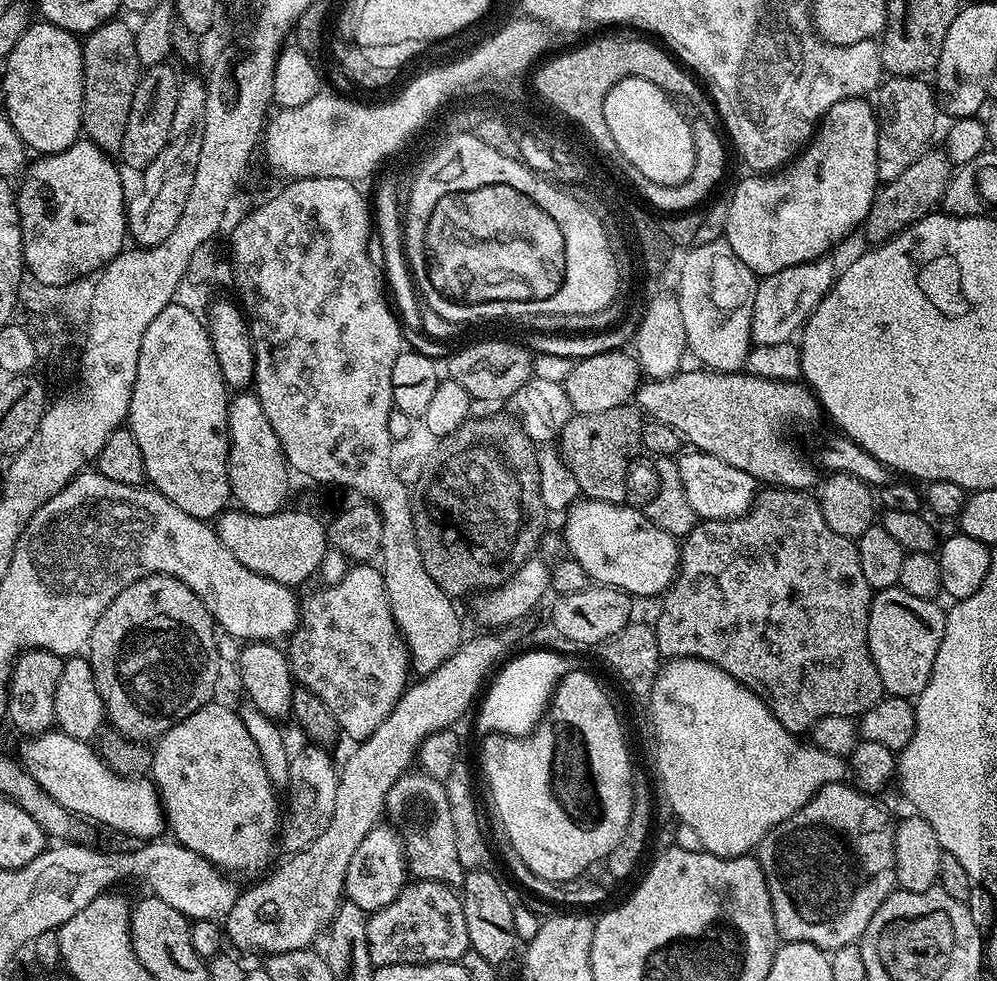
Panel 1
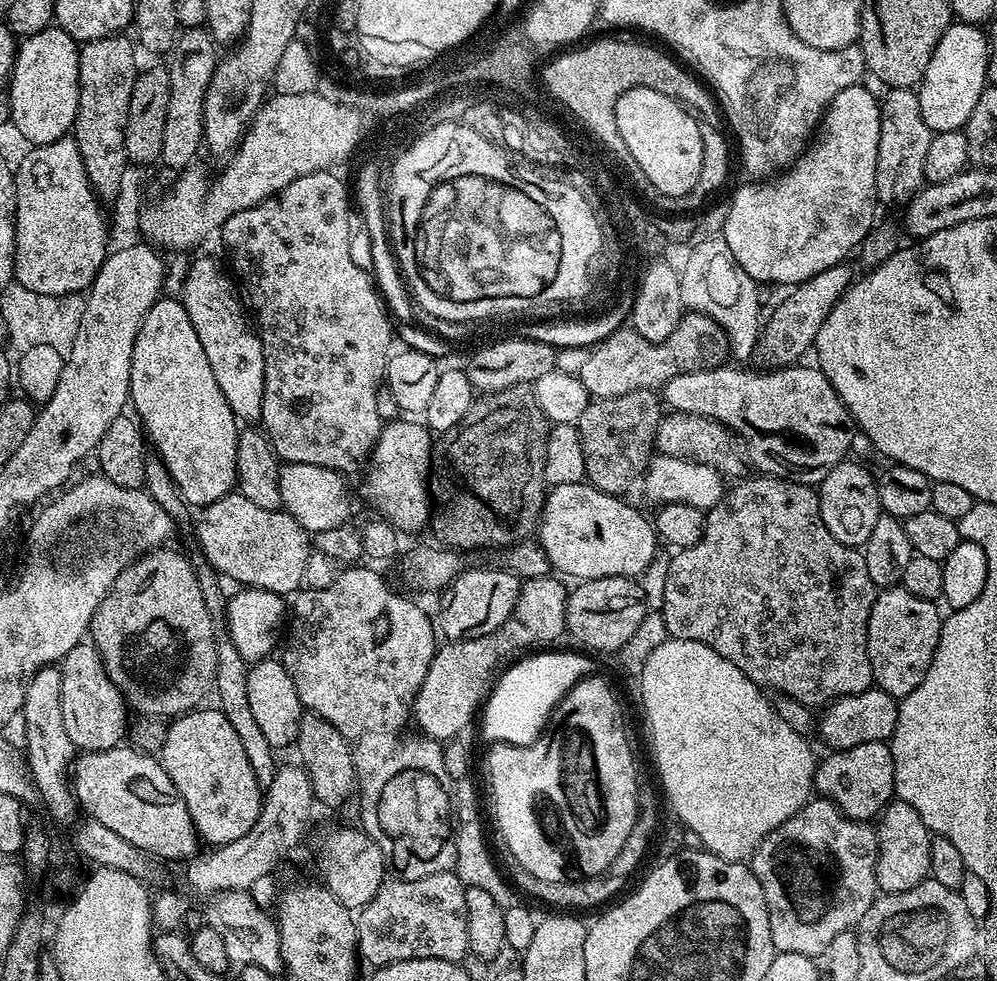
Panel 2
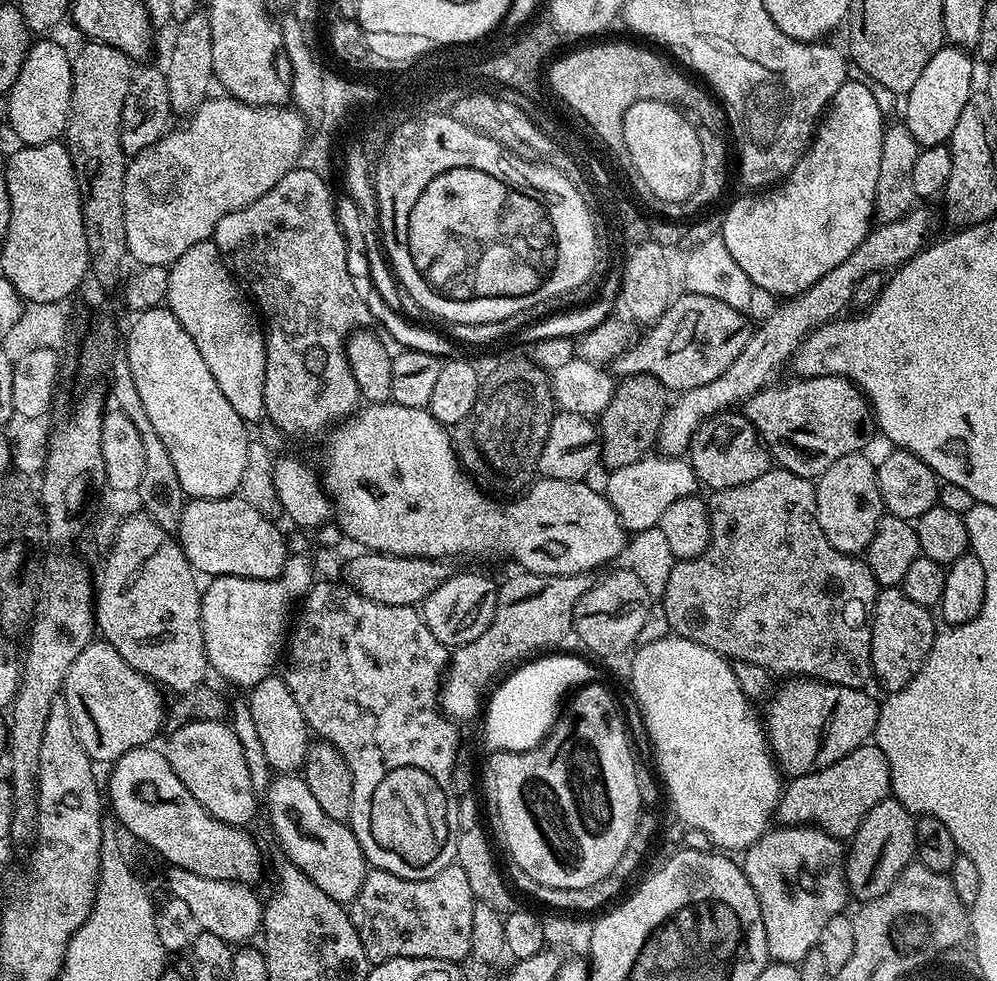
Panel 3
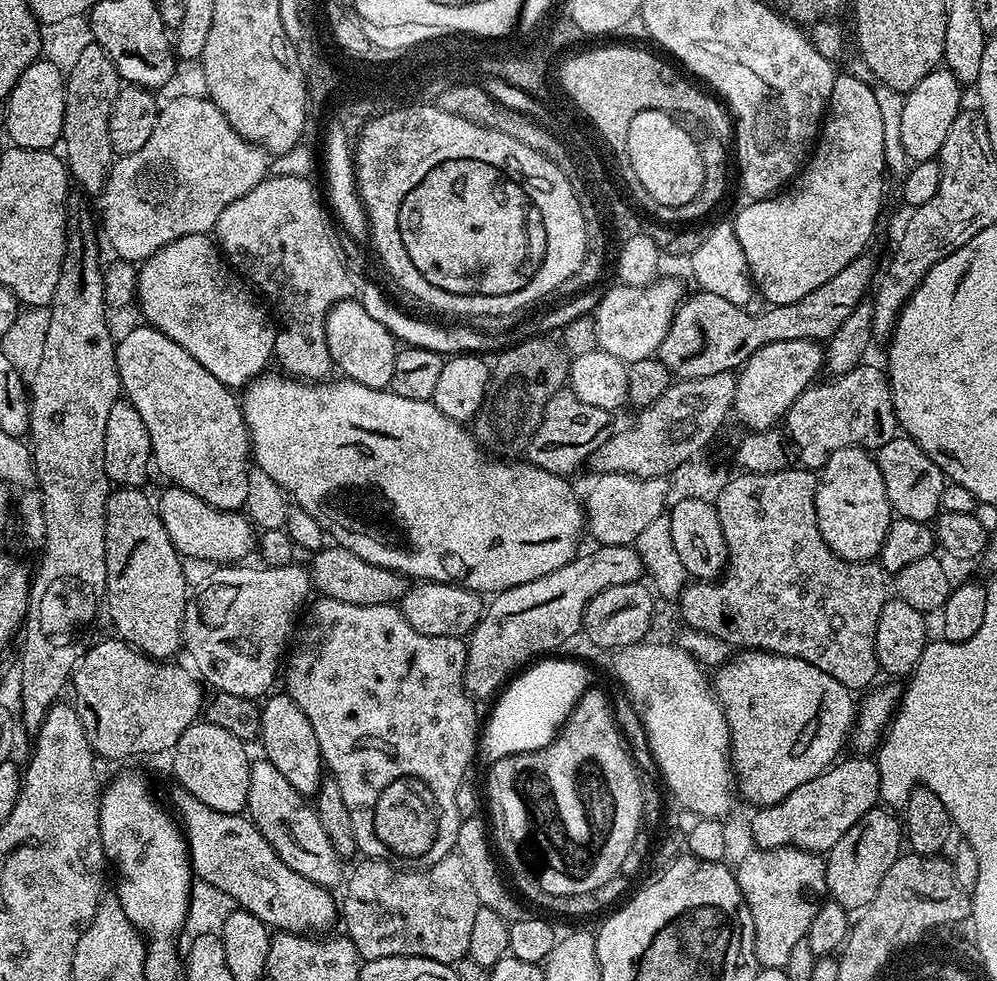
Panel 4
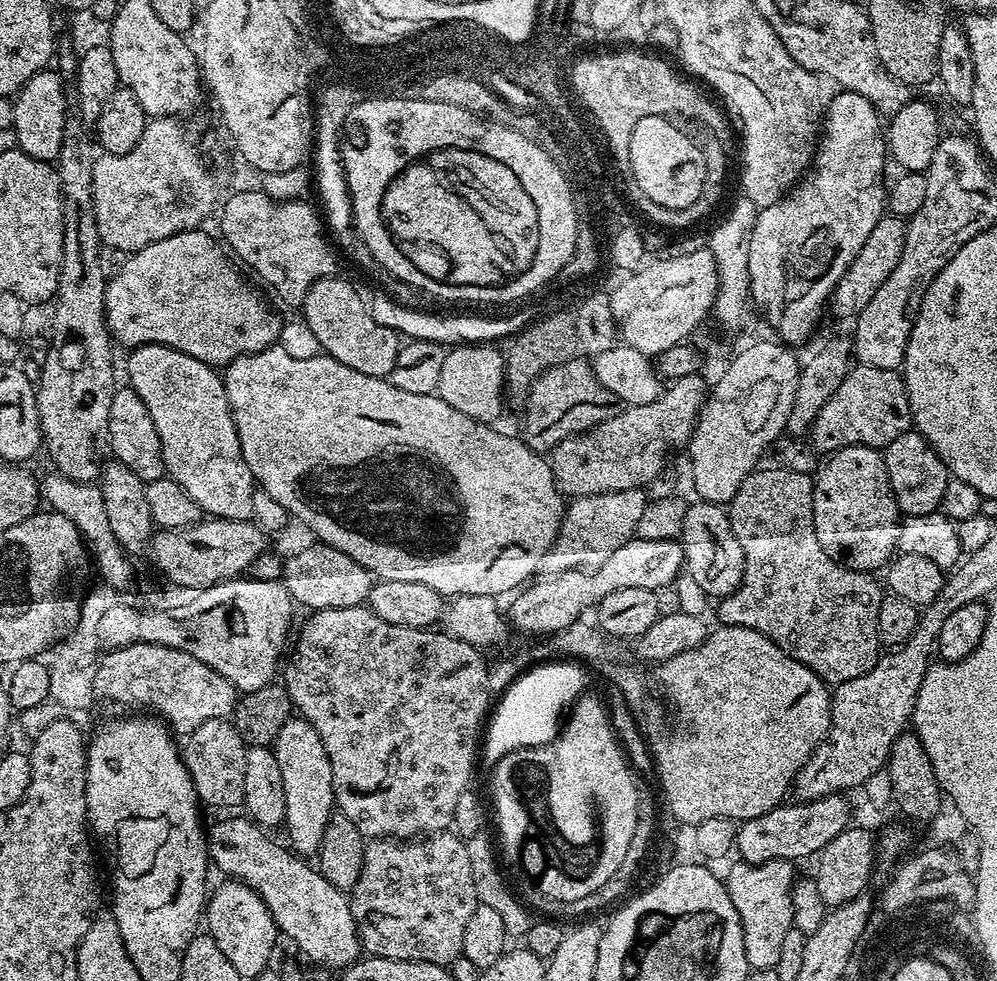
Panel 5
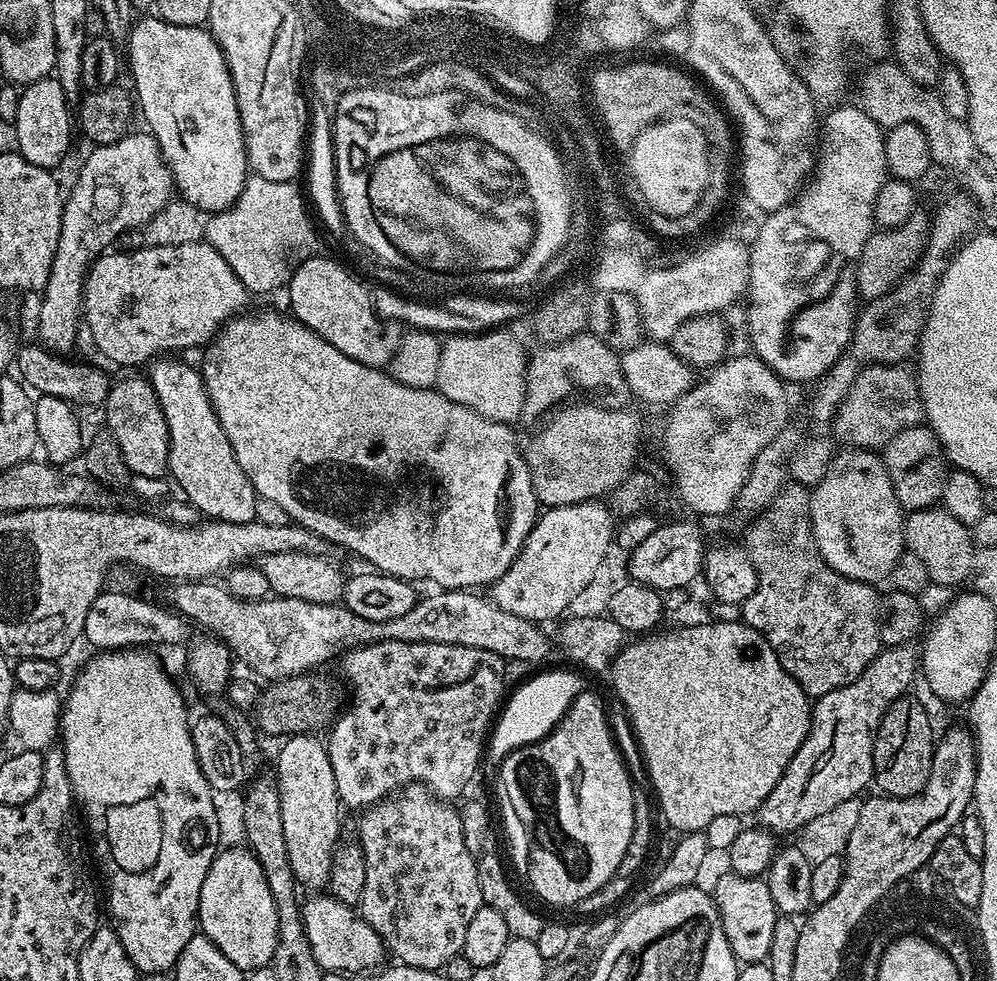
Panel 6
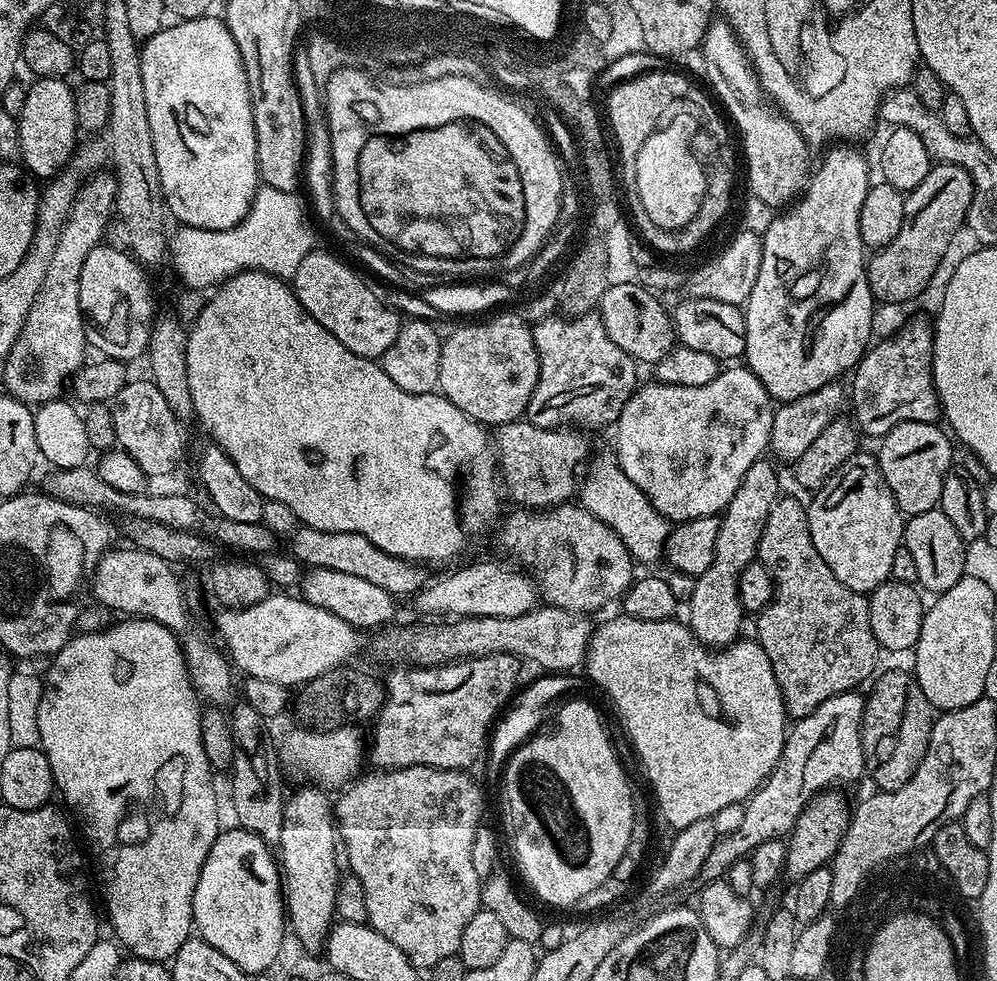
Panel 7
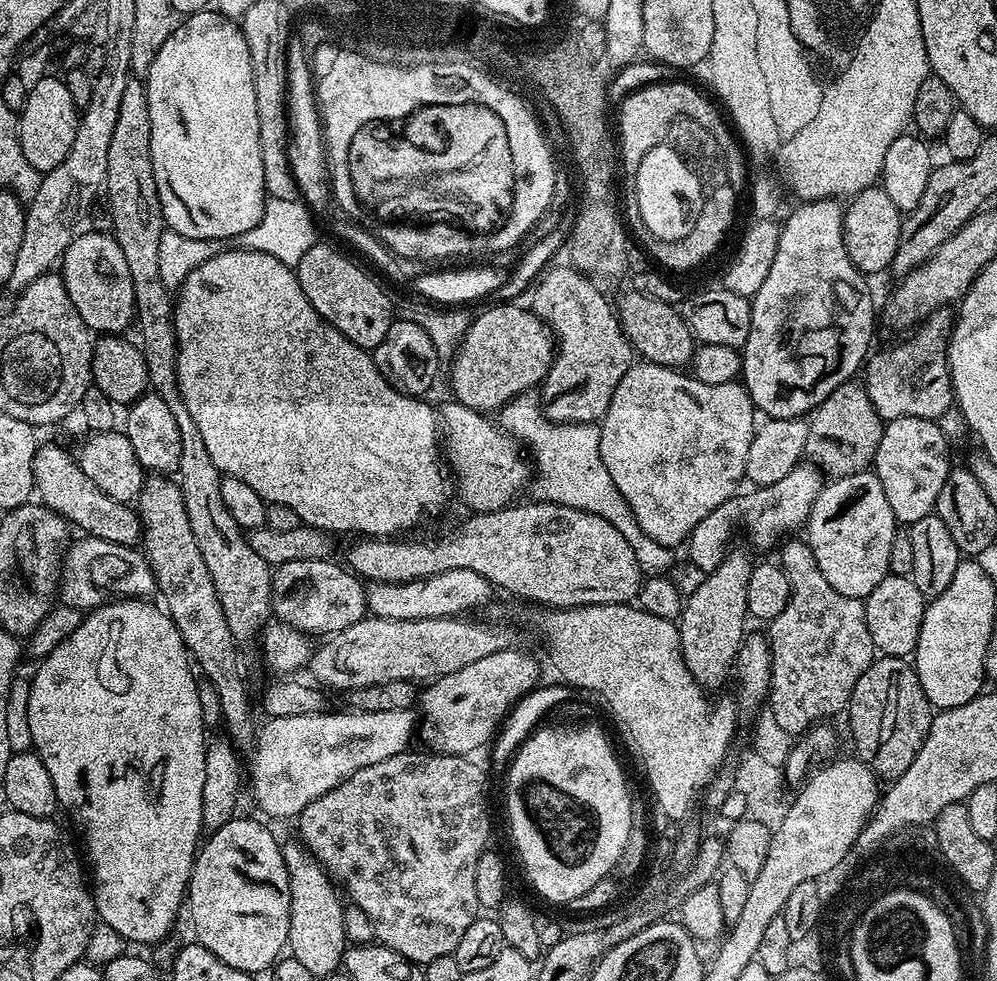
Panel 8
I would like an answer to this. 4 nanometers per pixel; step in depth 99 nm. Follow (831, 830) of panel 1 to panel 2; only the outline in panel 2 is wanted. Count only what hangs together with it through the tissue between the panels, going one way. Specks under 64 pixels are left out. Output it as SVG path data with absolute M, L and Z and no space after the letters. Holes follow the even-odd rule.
M823 798L809 799L801 806L788 821L782 822L755 848L750 857L750 867L752 873L758 878L762 886L762 894L766 894L766 910L770 914L770 938L774 942L777 952L789 952L790 954L802 954L813 958L823 957L826 946L830 946L830 941L838 934L850 932L859 924L860 919L870 910L870 906L876 901L878 889L876 887L876 851L878 842L876 841L876 829L871 823L851 820L844 815L840 808L833 804L831 800Z

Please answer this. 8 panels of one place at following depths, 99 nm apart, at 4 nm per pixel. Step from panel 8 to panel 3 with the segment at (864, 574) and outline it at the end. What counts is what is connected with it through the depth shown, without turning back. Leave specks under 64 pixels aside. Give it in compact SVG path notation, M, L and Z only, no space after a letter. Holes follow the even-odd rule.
M859 451L846 454L846 458L838 458L838 462L834 462L834 466L830 466L815 481L816 517L818 526L822 526L822 534L826 534L830 546L853 554L867 549L880 517L886 512L876 481L876 464L864 455L863 451Z

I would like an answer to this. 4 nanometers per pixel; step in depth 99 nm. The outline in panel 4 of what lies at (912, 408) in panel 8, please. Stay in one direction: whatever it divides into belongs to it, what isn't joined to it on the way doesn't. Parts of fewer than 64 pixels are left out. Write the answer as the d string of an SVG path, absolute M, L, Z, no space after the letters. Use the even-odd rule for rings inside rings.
M869 362L850 370L845 376L829 379L829 384L813 383L788 407L787 439L800 455L799 463L809 470L823 468L834 450L867 448L875 450L886 446L898 434L894 398L888 377Z

